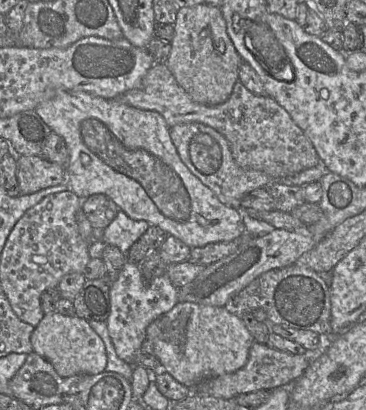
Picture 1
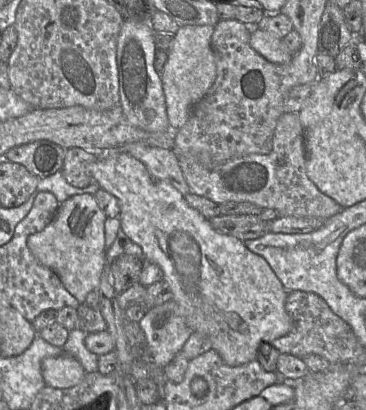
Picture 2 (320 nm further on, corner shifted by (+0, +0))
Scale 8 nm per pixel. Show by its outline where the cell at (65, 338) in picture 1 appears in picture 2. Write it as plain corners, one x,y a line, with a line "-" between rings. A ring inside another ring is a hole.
67,353
43,359
41,372
46,385
58,389
73,387
86,375
81,363

